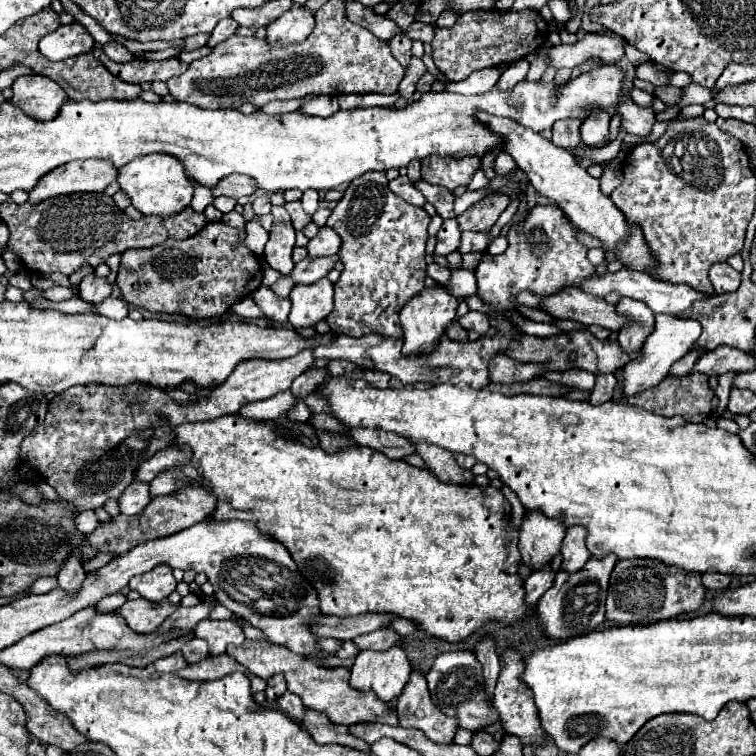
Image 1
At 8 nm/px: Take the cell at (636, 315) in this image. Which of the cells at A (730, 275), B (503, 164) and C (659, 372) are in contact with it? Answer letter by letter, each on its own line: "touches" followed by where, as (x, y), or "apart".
A: apart
B: apart
C: touches (650, 332)

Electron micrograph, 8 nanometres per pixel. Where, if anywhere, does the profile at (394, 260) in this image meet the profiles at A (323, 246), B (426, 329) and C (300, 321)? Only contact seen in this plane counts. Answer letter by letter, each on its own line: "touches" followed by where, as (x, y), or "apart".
A: touches (337, 234)
B: touches (402, 307)
C: touches (333, 302)

